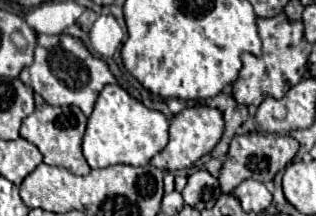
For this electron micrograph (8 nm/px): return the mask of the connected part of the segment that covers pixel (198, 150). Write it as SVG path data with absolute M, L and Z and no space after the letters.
M194 105L194 107L182 109L178 115L174 115L170 119L170 141L168 141L168 145L158 155L154 155L150 165L158 167L158 169L166 169L166 171L180 171L180 169L190 167L194 161L208 155L216 147L216 143L220 141L220 137L224 133L224 127L226 127L224 115L216 107Z

